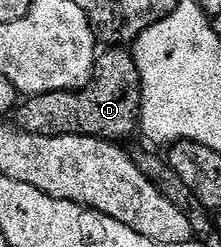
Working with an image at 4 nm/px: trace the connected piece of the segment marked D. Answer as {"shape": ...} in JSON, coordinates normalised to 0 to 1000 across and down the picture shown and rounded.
{"shape":[[[552,182],[502,186],[484,206],[498,206],[484,223],[448,219],[430,235],[425,308],[357,368],[258,368],[131,389],[113,405],[118,421],[77,437],[77,510],[127,547],[394,547],[502,571],[557,571],[552,563],[579,559],[602,530],[620,534],[633,514],[643,360],[602,219]]]}

